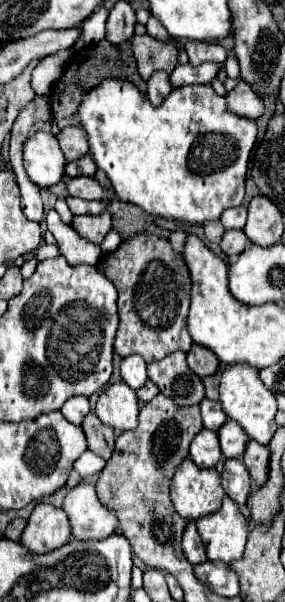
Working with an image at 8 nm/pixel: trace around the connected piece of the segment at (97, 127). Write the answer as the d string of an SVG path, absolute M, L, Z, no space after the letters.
M109 77L85 93L77 109L77 117L79 125L87 133L89 155L97 163L97 169L107 173L111 187L121 201L133 203L151 215L197 225L203 225L209 219L219 219L223 209L241 205L257 125L255 121L233 117L233 113L227 111L225 99L217 95L211 85L187 85L173 89L159 107L153 107L147 95L143 95L131 81Z

